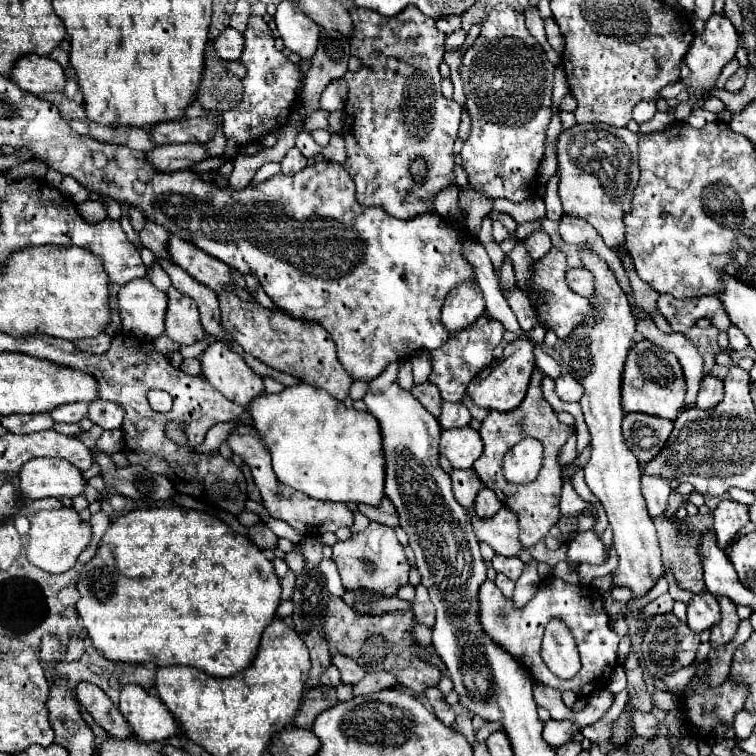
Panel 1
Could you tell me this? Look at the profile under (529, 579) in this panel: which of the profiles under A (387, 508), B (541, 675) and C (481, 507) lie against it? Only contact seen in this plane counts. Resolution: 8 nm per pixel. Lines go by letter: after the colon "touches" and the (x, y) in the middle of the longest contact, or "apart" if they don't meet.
A: apart
B: touches (528, 601)
C: apart

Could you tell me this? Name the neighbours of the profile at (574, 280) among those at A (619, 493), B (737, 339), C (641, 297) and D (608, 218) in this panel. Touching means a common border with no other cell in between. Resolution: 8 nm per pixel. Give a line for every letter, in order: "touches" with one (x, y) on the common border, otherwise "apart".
A: touches (593, 280)
B: apart
C: apart
D: apart

